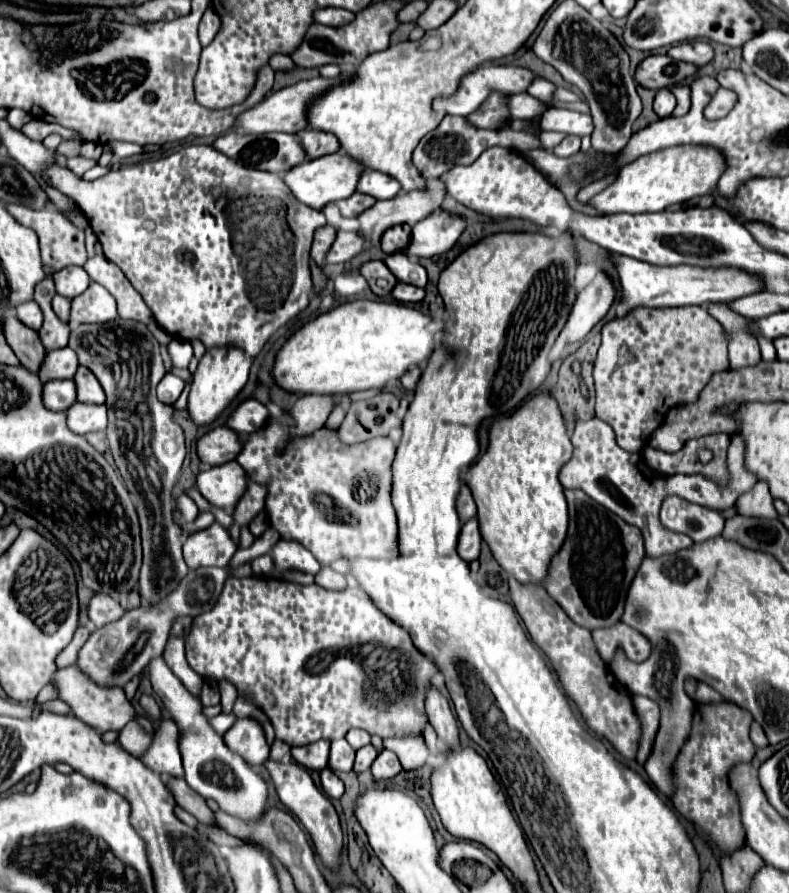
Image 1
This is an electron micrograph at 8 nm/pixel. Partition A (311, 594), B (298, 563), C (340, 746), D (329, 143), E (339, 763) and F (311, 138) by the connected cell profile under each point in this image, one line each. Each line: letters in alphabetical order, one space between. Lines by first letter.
A
B
C E
D F

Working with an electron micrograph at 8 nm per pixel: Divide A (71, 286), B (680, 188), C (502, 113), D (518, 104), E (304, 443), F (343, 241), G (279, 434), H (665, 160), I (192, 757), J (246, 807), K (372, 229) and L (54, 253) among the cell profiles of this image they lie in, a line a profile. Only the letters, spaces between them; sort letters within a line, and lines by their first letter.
A
B H
C
D
E G
F
I J
K
L

